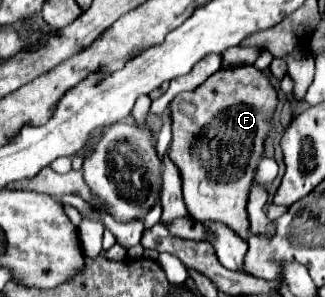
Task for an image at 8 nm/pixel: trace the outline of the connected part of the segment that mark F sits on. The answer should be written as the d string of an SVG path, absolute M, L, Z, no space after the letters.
M255 66L217 70L199 88L179 92L171 100L169 112L173 138L169 158L181 170L183 198L187 212L195 220L221 222L241 238L247 238L247 198L257 164L265 156L265 140L273 128L277 102L277 90L273 88L269 74Z

